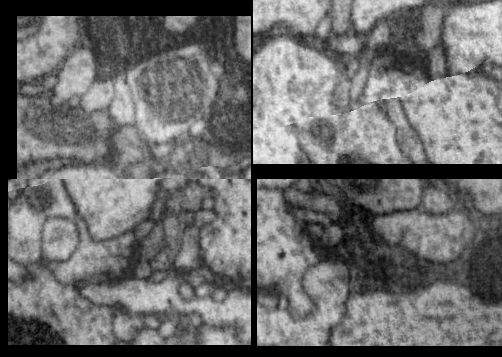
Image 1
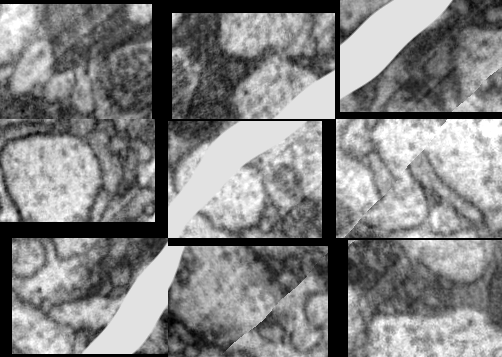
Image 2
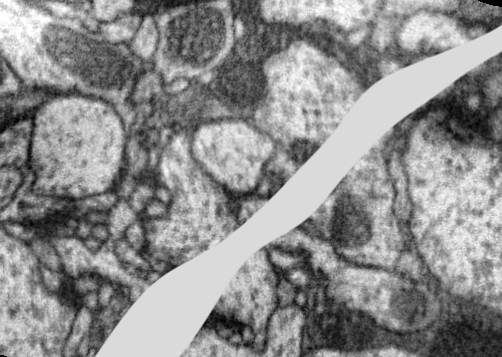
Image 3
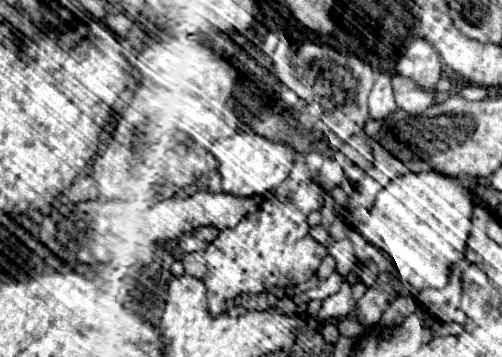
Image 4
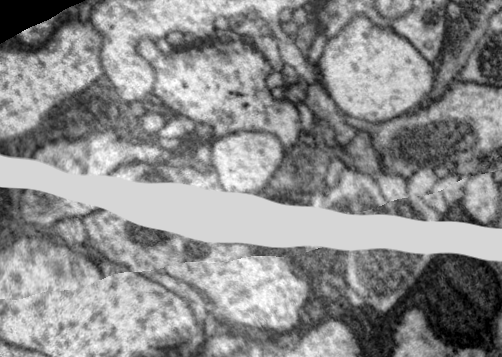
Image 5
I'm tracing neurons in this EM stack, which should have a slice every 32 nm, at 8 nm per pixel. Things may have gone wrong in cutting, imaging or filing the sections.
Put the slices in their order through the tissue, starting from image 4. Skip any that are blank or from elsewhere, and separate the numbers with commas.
4, 3, 5, 1, 2

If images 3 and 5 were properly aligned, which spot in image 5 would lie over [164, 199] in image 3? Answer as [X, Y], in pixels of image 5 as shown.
[276, 89]

